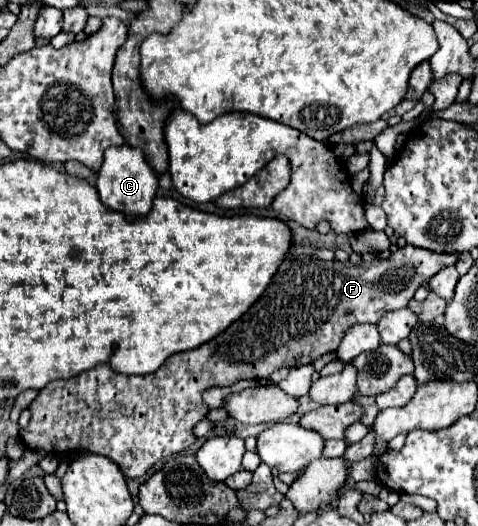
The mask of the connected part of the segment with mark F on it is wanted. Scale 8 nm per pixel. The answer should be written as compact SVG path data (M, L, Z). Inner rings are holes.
M413 245L393 251L387 259L373 259L361 265L351 265L349 261L341 263L337 259L321 261L315 253L287 253L267 291L249 307L247 313L201 347L175 353L155 373L121 375L109 365L97 365L75 379L61 379L43 387L37 399L29 405L31 423L19 431L21 441L27 449L43 453L99 453L115 461L129 479L143 477L159 459L189 449L197 441L193 429L209 413L209 407L203 401L203 393L209 387L231 387L241 379L269 379L269 375L279 367L301 367L313 363L325 353L335 353L349 327L377 323L377 319L387 311L407 307L419 285L425 285L441 269L455 263L457 255L435 255L435 251L423 251Z

